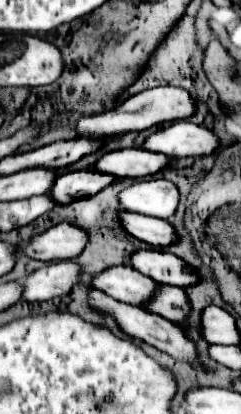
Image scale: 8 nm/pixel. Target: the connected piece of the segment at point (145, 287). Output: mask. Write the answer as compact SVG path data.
M117 266L97 274L93 286L119 302L145 308L145 304L155 296L159 282L137 272L131 266Z

